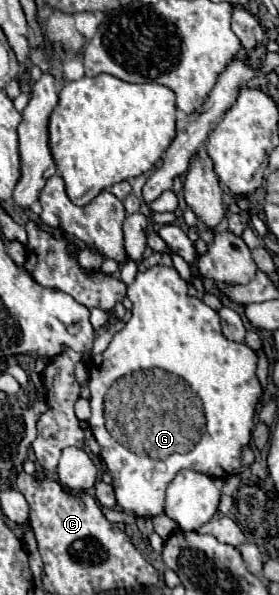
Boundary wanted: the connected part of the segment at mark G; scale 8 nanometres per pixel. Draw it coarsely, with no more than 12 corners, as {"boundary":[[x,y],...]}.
{"boundary":[[155,265],[91,363],[117,505],[163,513],[177,471],[227,477],[257,355]]}

